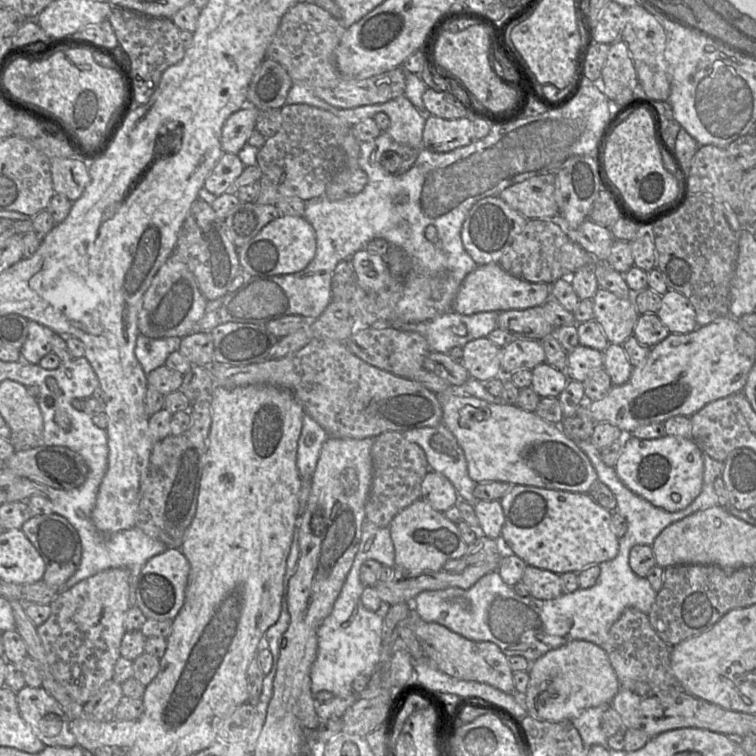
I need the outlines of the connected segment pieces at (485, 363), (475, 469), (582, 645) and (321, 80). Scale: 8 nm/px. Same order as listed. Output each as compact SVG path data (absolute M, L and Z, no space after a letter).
M488 337L469 341L462 347L462 351L461 364L470 377L480 382L486 382L502 376L501 348Z
M449 386L441 393L435 393L442 407L442 423L455 436L462 448L469 477L476 483L505 482L511 485L526 485L552 490L588 493L591 485L598 480L597 473L587 455L560 429L528 412L516 404L490 403L460 392L459 387Z
M573 640L531 663L525 702L528 715L536 720L571 720L583 711L611 704L620 690L617 675L605 650L585 640Z
M298 1L282 17L269 44L266 58L280 63L293 83L308 86L314 94L339 109L385 103L404 95L405 70L396 67L366 79L349 78L340 73L335 62L335 50L345 33L340 20L314 3Z

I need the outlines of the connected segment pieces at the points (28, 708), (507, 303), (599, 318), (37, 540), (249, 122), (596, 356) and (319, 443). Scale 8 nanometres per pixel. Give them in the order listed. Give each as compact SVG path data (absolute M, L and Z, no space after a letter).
M25 685L16 692L22 719L45 746L73 747L76 739L59 703L43 688Z
M498 263L478 265L462 281L452 305L452 311L463 315L479 312L507 311L542 306L550 298L550 285L532 283L507 273Z
M599 288L592 301L594 320L610 344L622 345L633 335L640 315L633 299L623 299Z
M56 513L32 516L20 529L44 561L45 572L42 580L50 588L60 591L81 562L82 547L78 532L65 517Z
M247 103L228 117L221 132L221 148L224 153L238 154L247 144L260 112L254 105Z
M579 344L567 355L565 372L570 380L584 382L599 368L603 368L603 352Z
M308 414L302 418L298 439L296 465L302 479L311 480L316 469L324 442L328 439L325 430Z

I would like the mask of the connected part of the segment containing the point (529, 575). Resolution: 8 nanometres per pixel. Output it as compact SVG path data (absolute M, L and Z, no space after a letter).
M527 565L522 582L536 599L555 599L563 594L560 575L549 570Z

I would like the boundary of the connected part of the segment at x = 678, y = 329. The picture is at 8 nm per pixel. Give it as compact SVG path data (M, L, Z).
M672 289L662 295L656 314L673 334L690 333L698 327L696 313L689 299Z

